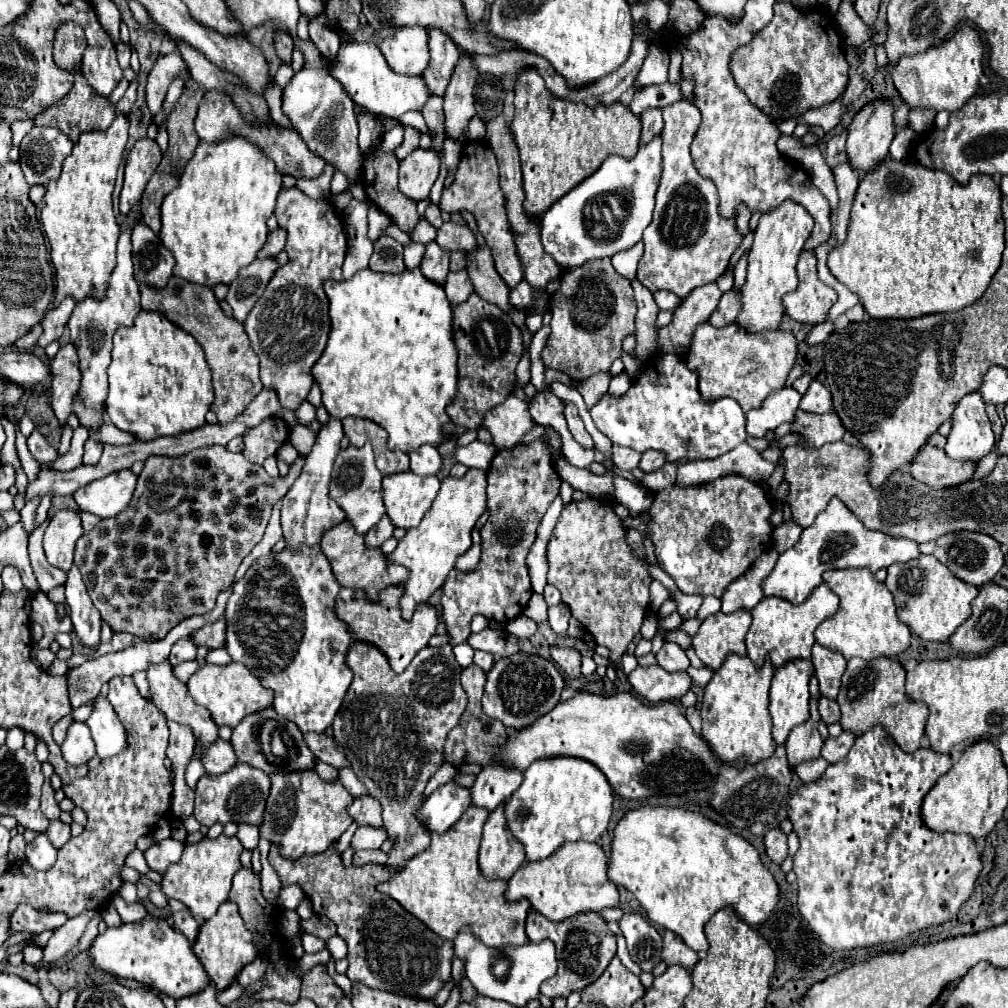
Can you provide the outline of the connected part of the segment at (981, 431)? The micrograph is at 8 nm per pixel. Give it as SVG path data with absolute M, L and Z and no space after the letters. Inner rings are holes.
M980 391L964 395L954 409L952 429L944 451L952 459L972 459L980 461L992 451L996 437L992 433L990 419L986 415L986 405Z

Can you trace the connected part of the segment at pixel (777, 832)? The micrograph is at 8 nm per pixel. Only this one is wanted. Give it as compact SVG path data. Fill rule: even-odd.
M776 827L776 829L770 829L766 835L764 835L764 845L766 845L766 853L768 857L774 861L774 863L782 863L786 857L788 857L788 835Z

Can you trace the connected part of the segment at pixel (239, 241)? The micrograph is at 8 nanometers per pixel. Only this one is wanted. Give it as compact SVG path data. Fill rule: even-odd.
M232 135L216 143L200 141L192 155L192 161L186 163L180 175L178 187L172 189L172 193L168 193L168 197L162 203L160 237L164 247L170 249L176 259L174 275L208 287L214 287L216 283L230 285L238 271L244 265L250 265L256 259L256 253L262 249L268 237L266 221L274 211L280 189L282 173L256 143L238 135Z

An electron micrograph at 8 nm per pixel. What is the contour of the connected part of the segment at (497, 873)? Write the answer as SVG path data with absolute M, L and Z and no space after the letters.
M498 805L496 811L490 813L480 845L480 869L488 879L510 879L516 869L526 861L524 845L512 837L508 829L504 807Z

